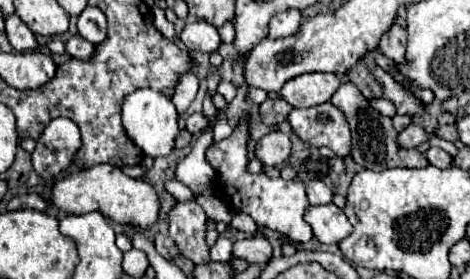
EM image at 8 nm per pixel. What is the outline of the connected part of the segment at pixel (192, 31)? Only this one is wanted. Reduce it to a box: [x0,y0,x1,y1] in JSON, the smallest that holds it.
[181,21,221,53]

